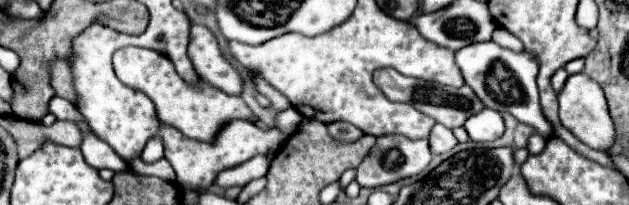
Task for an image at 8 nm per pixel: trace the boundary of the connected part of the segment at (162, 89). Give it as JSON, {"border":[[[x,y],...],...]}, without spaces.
{"border":[[[126,46],[114,52],[114,72],[116,76],[130,88],[142,90],[150,96],[156,106],[156,116],[164,126],[174,126],[184,136],[200,142],[214,142],[216,134],[232,120],[250,120],[256,122],[258,118],[254,112],[244,104],[240,96],[230,96],[204,80],[198,80],[196,86],[182,80],[172,64],[170,58],[156,50],[134,48]]]}

